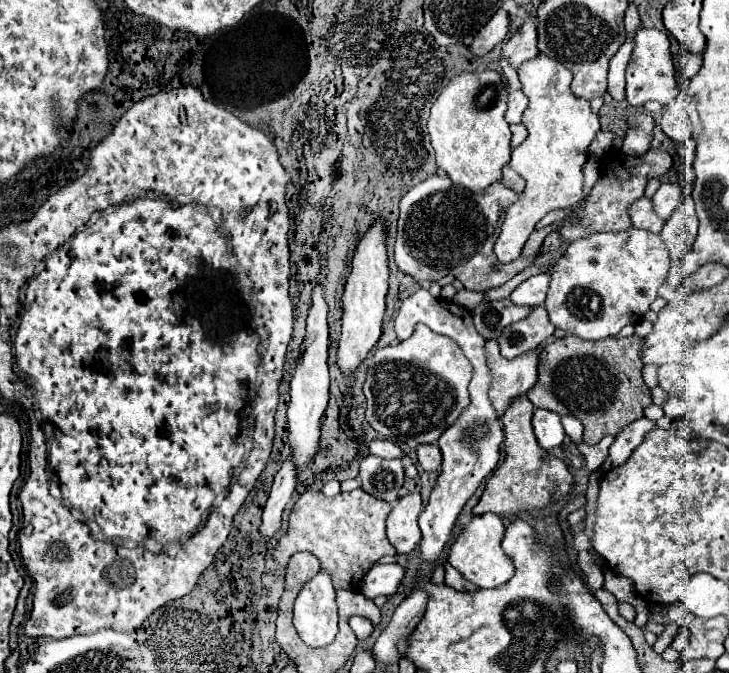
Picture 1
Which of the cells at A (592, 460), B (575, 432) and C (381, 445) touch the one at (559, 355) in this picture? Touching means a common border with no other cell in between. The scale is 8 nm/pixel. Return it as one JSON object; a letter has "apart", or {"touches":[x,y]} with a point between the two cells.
{"A":{"touches":[599,440]},"B":{"touches":[579,421]},"C":"apart"}

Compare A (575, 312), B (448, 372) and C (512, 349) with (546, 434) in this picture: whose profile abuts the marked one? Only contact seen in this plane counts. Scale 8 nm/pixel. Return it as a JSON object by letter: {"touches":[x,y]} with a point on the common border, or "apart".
{"A":"apart","B":"apart","C":"apart"}

